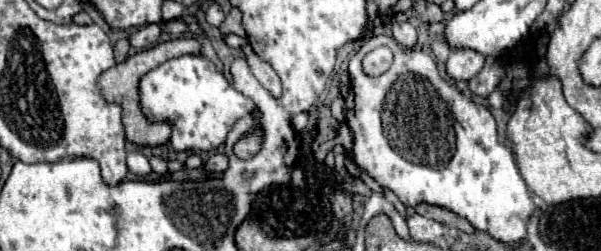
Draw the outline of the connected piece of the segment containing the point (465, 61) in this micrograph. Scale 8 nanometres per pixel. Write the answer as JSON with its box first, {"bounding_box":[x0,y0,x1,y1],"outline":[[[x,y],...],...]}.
{"bounding_box":[446,48,486,82],"outline":[[[468,48],[452,50],[450,58],[446,62],[446,74],[456,82],[460,82],[460,80],[468,82],[472,76],[476,76],[482,70],[484,60],[486,58],[480,52],[474,52]]]}

